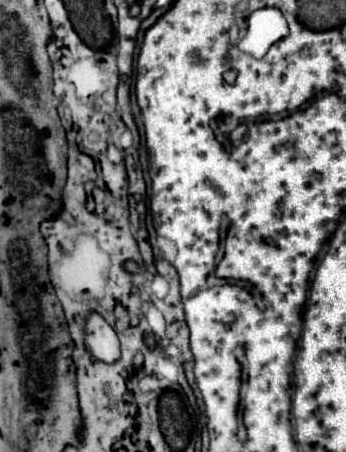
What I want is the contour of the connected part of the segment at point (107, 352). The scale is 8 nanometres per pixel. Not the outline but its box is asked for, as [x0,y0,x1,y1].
[86,312,120,362]

